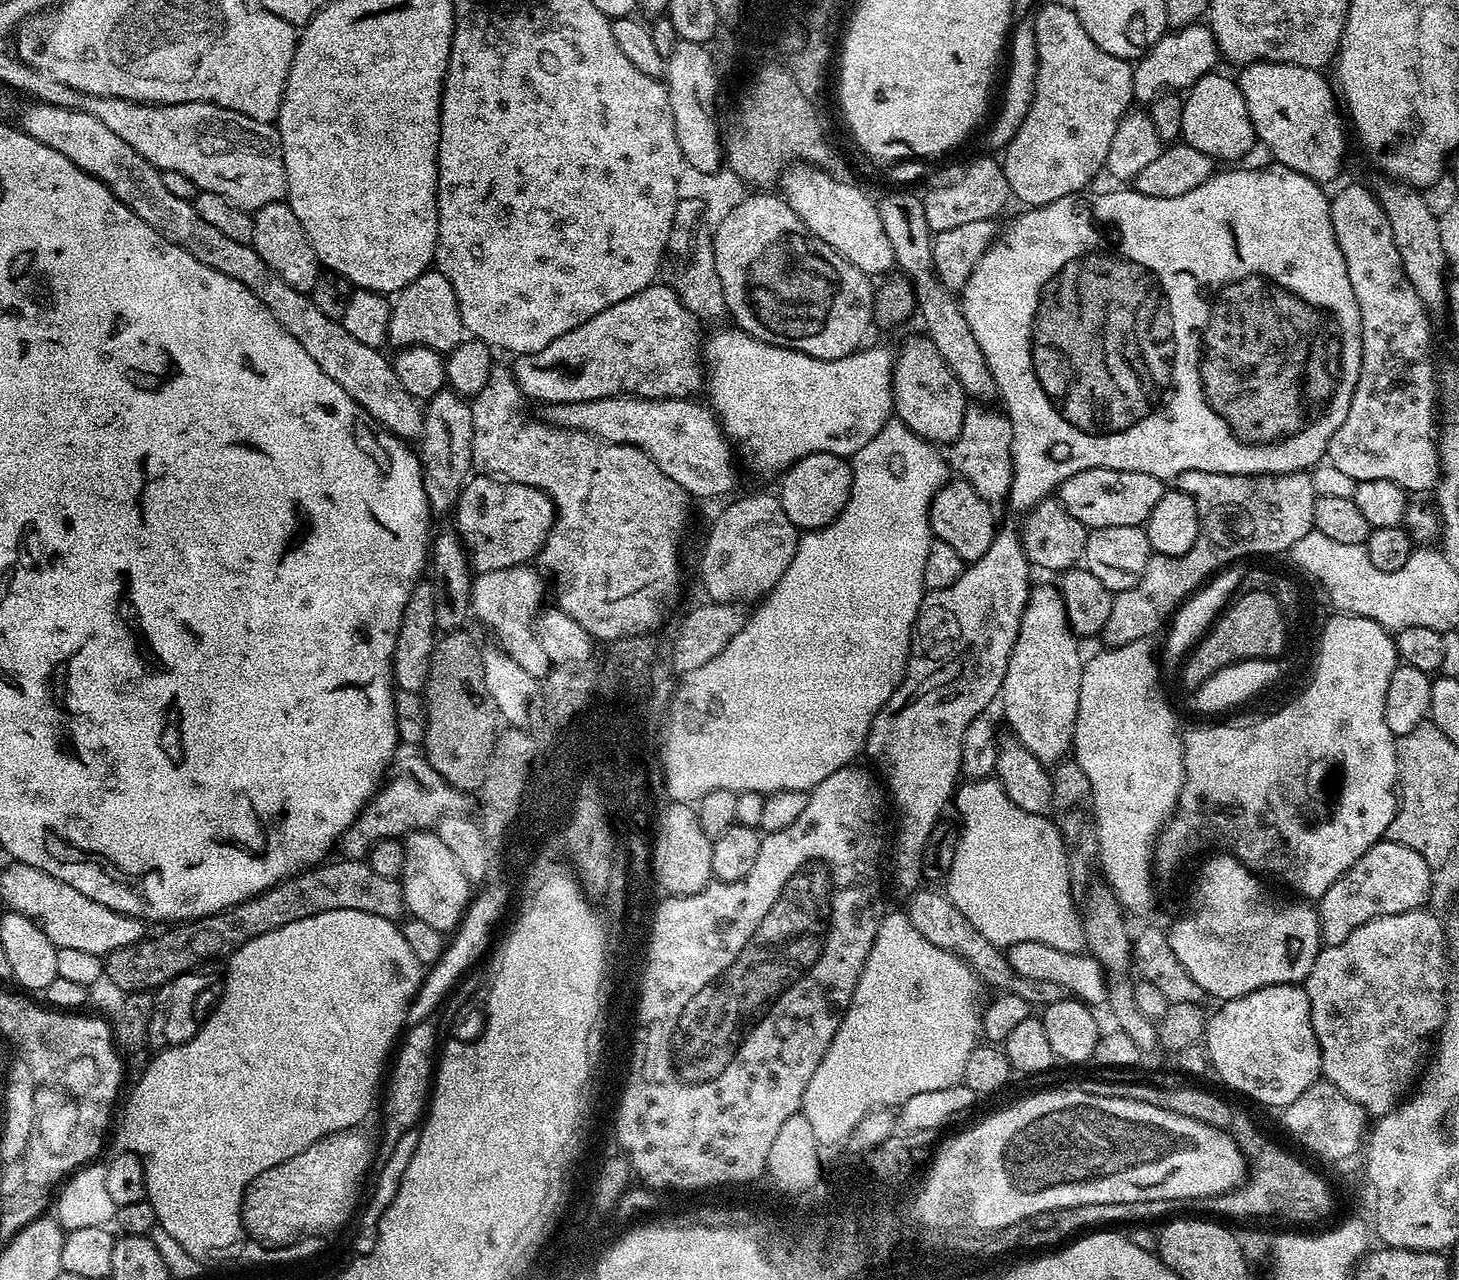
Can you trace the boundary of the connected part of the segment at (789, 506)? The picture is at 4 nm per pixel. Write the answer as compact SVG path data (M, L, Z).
M815 452L797 460L779 477L780 505L786 510L786 518L794 522L798 530L825 528L846 506L852 489L852 465L845 457L829 452Z

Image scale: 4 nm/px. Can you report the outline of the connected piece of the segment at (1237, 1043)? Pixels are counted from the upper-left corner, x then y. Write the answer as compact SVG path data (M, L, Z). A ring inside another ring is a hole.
M1279 984L1254 990L1237 1000L1226 1000L1216 1013L1208 1016L1206 1045L1209 1048L1212 1068L1236 1092L1282 1110L1298 1094L1321 1079L1320 1047L1310 1018L1310 998L1304 987L1298 984Z

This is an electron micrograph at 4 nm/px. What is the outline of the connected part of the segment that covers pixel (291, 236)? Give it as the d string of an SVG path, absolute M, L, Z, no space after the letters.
M284 200L270 202L266 206L255 209L252 216L252 249L286 282L286 286L294 286L294 290L311 293L318 274L322 271L320 259L314 254L314 246L310 246L310 238L306 238L306 230L302 230L302 222L290 210Z

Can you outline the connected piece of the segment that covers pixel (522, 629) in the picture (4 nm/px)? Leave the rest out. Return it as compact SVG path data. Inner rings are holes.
M532 566L476 572L472 582L471 615L492 628L493 634L500 639L497 640L499 647L508 652L526 674L543 678L548 674L548 655L534 634L534 621L542 611L540 603L544 600L545 577L537 572Z

